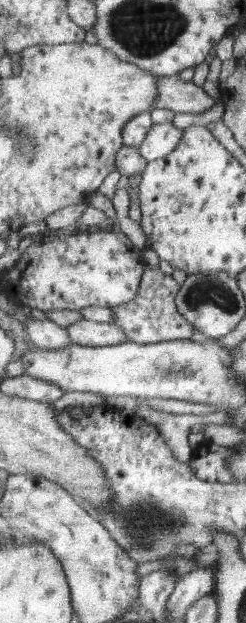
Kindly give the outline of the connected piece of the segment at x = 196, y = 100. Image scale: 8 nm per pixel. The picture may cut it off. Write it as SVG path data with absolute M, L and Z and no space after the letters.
M179 75L175 78L160 77L159 78L159 96L153 104L153 110L157 108L174 110L176 113L189 113L189 114L201 114L205 110L209 110L211 106L215 106L217 99L213 99L209 93L207 93L203 87L196 86L194 82L184 82Z

